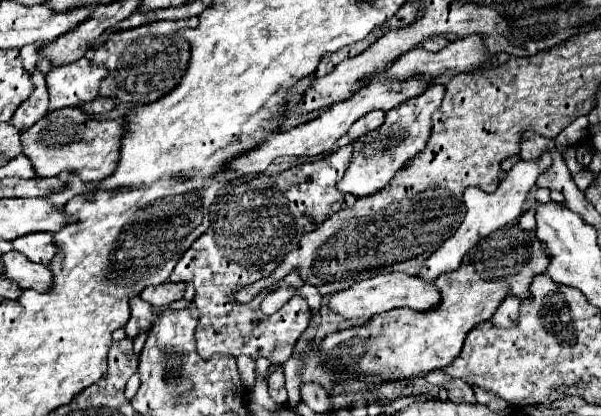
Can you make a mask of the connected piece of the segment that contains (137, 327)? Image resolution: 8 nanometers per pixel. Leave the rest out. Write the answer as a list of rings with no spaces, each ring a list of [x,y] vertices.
[[[139,297],[132,298],[129,304],[131,317],[125,329],[127,329],[127,335],[133,339],[133,337],[149,331],[154,321],[154,310],[149,303],[141,301]]]

